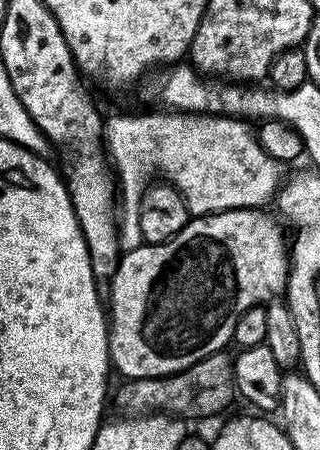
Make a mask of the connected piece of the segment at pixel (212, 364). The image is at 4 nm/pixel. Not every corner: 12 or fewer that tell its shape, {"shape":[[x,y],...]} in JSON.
{"shape":[[229,352],[118,389],[126,411],[218,413],[235,400]]}

